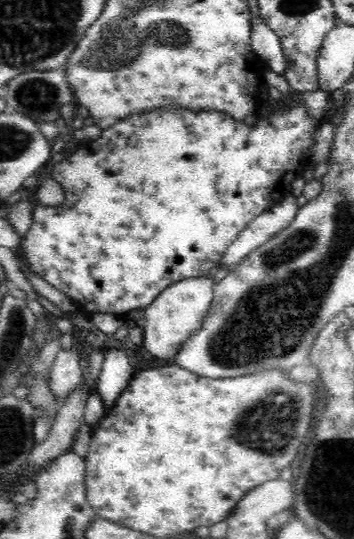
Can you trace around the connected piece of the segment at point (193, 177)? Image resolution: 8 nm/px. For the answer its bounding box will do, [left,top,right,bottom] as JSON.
[16,90,335,317]

